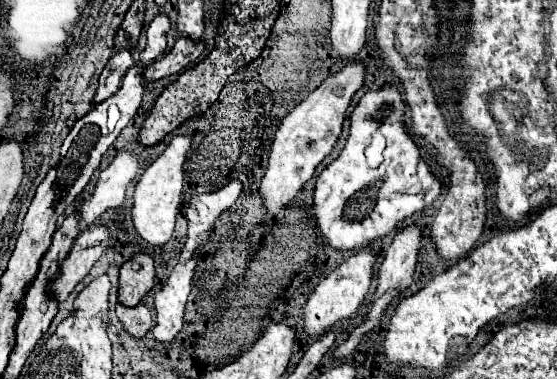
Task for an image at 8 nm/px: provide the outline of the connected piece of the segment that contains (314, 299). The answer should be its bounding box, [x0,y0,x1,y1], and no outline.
[302,249,376,337]

